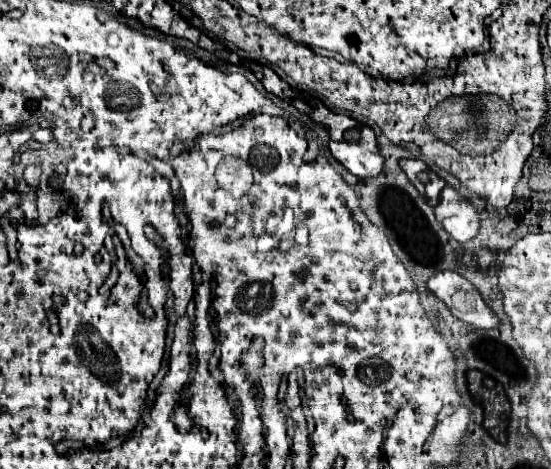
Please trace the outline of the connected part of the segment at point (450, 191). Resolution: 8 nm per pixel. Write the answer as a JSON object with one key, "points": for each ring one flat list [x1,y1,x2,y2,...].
{"points":[[445,187,441,193,441,201,435,207,435,215,445,231,459,243,471,241,481,227,479,211,471,205,471,201,459,195,453,187]]}

